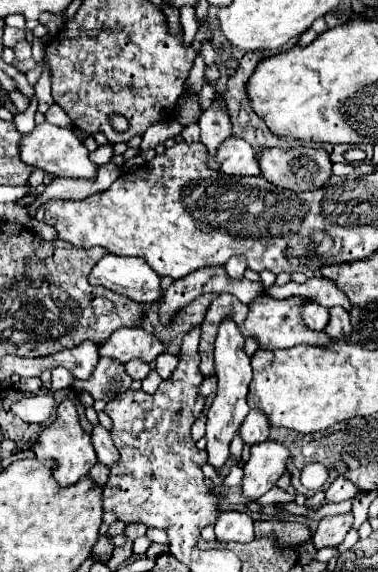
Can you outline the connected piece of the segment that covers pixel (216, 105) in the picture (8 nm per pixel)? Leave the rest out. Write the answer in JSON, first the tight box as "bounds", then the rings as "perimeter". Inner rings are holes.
{"bounds":[197,93,231,171],"perimeter":[[[215,93],[211,107],[201,113],[197,123],[201,127],[201,143],[207,147],[207,165],[209,165],[209,169],[217,171],[219,165],[215,161],[215,153],[221,147],[221,143],[231,137],[229,113],[223,109],[219,93]]]}

